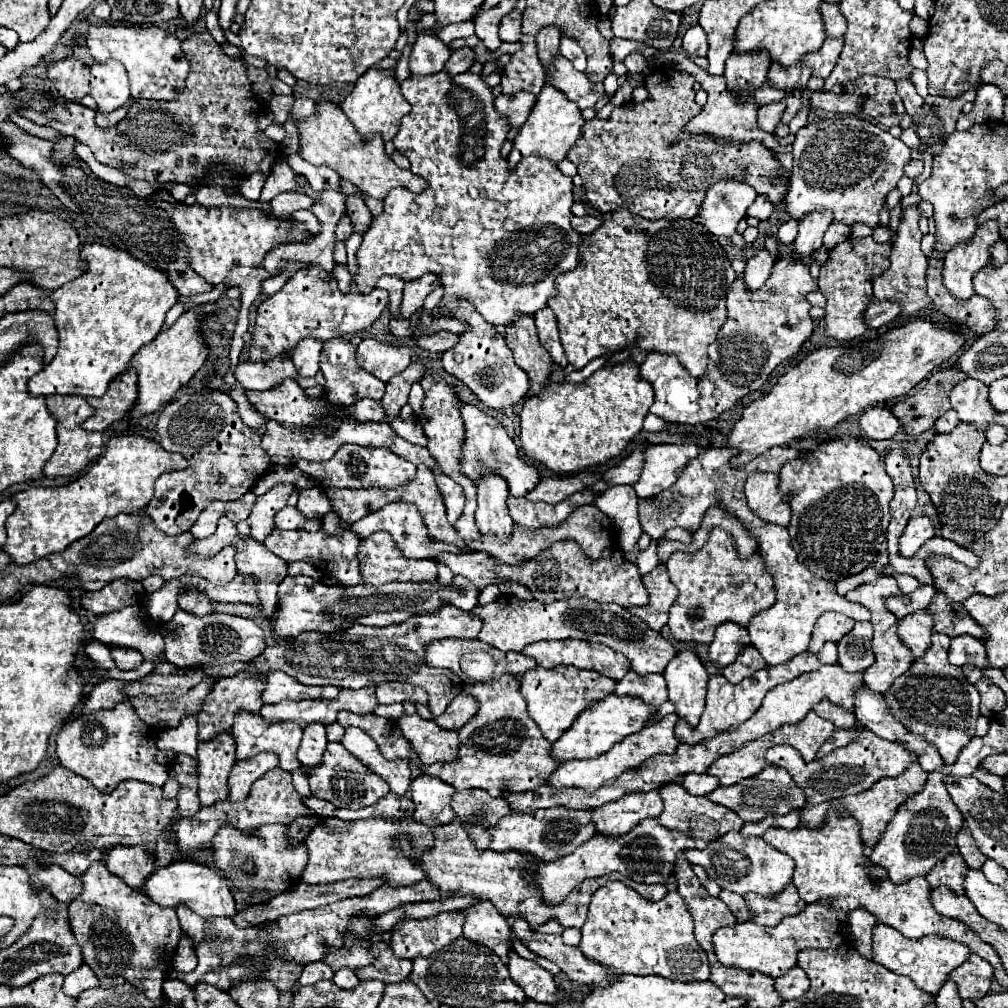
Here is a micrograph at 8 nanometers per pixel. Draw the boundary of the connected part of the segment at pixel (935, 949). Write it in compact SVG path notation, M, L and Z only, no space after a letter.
M878 924L874 928L872 942L874 942L872 946L874 946L874 962L876 964L882 964L884 968L888 968L896 974L912 978L914 984L928 994L936 994L942 988L942 984L948 980L948 974L952 970L956 970L960 964L964 964L970 956L968 946L962 946L960 942L954 942L952 938L928 934L918 940L910 940L886 924Z

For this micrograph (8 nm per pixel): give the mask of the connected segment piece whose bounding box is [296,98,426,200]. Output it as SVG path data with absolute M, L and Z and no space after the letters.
M318 98L316 100L316 112L296 120L296 128L298 128L298 136L300 136L300 158L308 160L310 164L316 166L330 166L332 170L336 170L340 174L342 180L352 182L354 186L358 186L364 194L384 200L384 196L396 188L396 186L404 186L410 192L424 192L426 190L426 182L412 174L410 170L402 170L398 168L392 158L384 152L384 140L382 138L372 138L370 142L362 142L362 136L354 130L354 126L350 124L350 120L342 114L340 104L326 100L326 98Z

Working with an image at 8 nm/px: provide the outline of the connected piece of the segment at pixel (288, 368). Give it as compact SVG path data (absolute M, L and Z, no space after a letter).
M280 356L268 362L240 362L234 370L234 378L246 390L270 390L284 378L293 378L302 389L314 387L315 378L303 378L296 371L292 360L282 360Z

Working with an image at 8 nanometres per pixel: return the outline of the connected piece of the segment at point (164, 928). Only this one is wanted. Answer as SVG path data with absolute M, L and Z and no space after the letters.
M94 862L88 868L88 872L80 876L80 880L82 880L82 894L70 904L68 910L70 910L70 926L78 940L78 946L82 948L84 962L94 968L100 986L106 988L118 986L124 982L116 982L116 980L124 978L128 980L128 984L142 990L150 1000L158 1000L162 996L164 976L170 972L174 950L180 940L180 924L176 912L162 910L162 906L150 902L146 894L126 886L126 882L122 882L116 874L110 874L110 870L106 870L106 866L102 866L100 862Z

